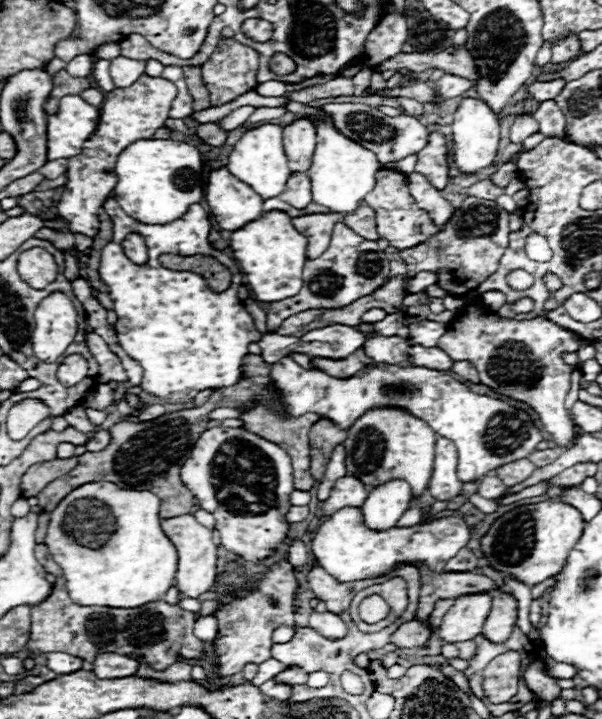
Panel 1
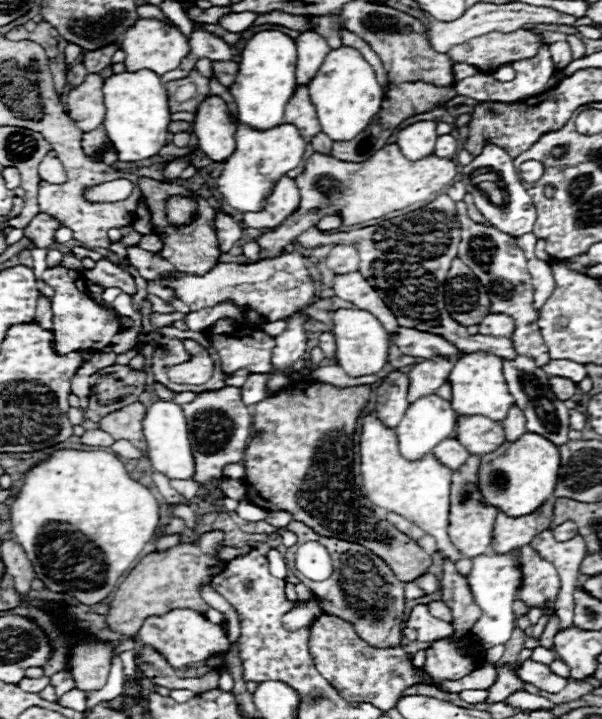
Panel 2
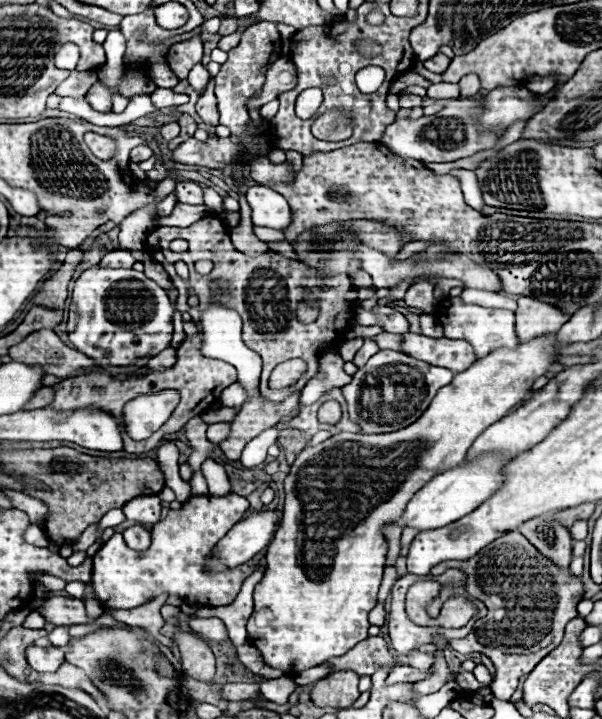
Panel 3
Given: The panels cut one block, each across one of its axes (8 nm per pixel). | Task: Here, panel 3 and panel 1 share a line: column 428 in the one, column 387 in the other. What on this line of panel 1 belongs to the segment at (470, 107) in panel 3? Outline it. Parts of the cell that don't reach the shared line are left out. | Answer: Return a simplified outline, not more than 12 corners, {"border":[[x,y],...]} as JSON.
{"border":[[366,104],[322,106],[348,138],[382,164],[428,142],[416,118]]}

